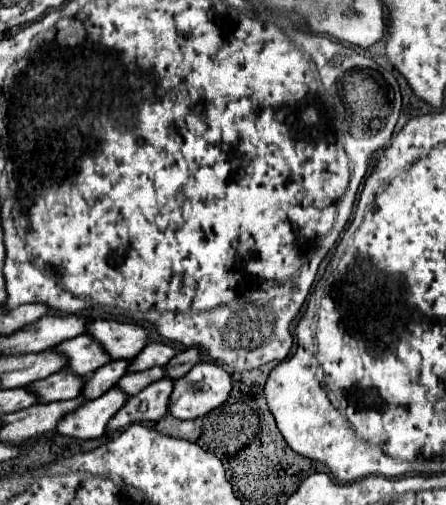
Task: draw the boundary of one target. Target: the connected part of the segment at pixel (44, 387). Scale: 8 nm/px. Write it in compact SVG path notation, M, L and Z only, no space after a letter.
M59 371L43 381L35 381L27 385L25 389L35 389L35 393L39 393L39 403L65 401L65 399L81 395L83 381L85 381L83 377L77 377L71 371Z

